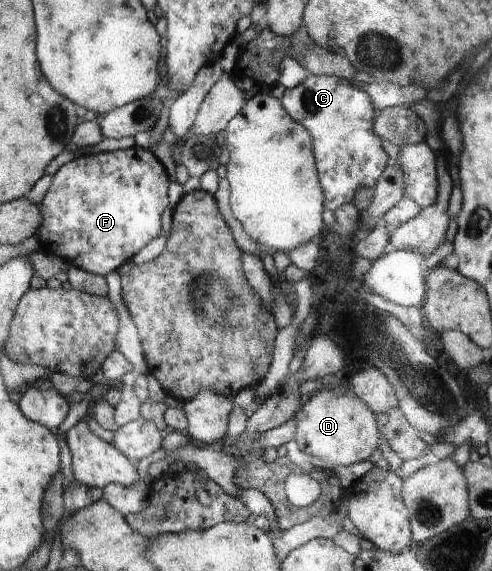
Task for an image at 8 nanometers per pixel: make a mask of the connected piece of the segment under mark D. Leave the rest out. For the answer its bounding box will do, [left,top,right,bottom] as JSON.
[293,389,381,469]

